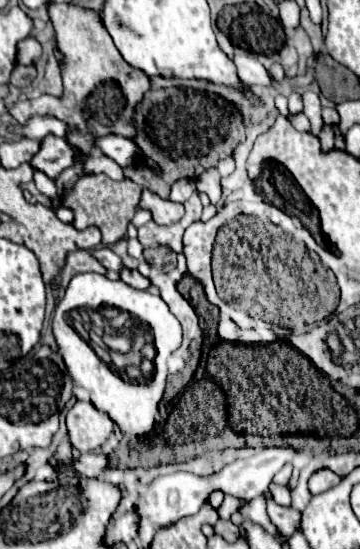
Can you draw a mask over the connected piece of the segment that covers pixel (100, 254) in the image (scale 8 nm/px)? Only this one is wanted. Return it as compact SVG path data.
M97 247L95 251L91 251L91 255L95 255L107 269L113 269L113 271L117 271L117 273L125 267L123 261L121 261L121 257L115 255L109 247Z

